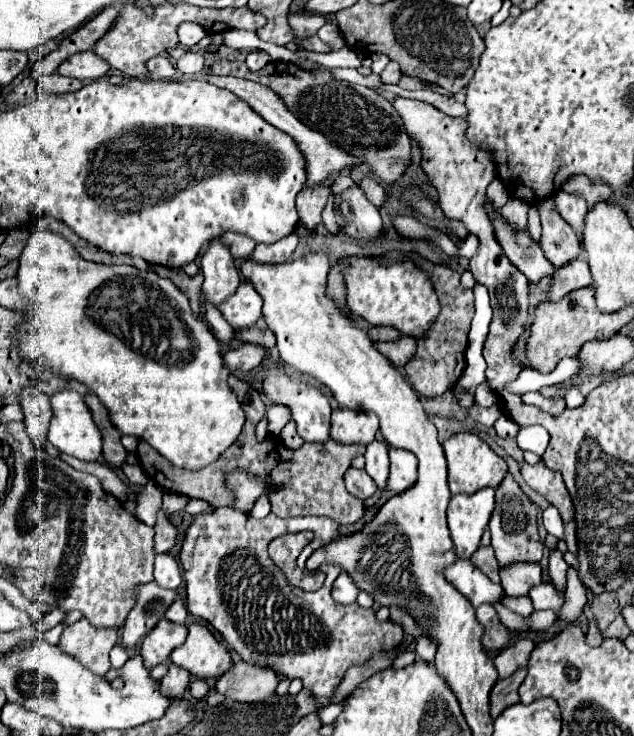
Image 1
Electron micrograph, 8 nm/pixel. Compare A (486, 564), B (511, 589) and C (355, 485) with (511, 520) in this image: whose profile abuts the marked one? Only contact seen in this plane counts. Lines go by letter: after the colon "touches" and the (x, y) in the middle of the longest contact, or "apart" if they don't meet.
A: touches (494, 554)
B: touches (519, 561)
C: apart

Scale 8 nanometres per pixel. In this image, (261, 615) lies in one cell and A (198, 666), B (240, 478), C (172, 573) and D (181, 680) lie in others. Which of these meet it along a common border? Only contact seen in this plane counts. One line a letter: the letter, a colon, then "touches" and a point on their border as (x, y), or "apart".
A: touches (228, 648)
B: touches (239, 509)
C: touches (180, 568)
D: apart

